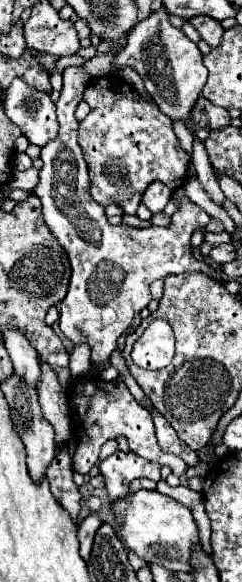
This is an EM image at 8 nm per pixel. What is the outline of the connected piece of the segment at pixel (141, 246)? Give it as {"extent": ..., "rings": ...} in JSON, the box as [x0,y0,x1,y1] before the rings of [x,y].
{"extent":[33,67,225,367],"rings":[[[67,67],[63,71],[63,89],[57,105],[59,135],[41,149],[43,169],[39,171],[39,183],[33,193],[41,199],[43,219],[51,233],[61,241],[71,261],[71,281],[65,299],[59,305],[59,327],[73,343],[91,345],[91,361],[109,367],[109,355],[117,345],[117,339],[131,325],[133,317],[145,309],[151,301],[149,285],[155,279],[163,279],[171,273],[201,271],[225,285],[223,277],[213,271],[205,261],[191,257],[189,241],[197,225],[207,225],[211,217],[189,201],[183,189],[175,191],[179,211],[171,217],[169,227],[137,229],[129,225],[111,225],[105,217],[103,205],[97,205],[89,197],[87,163],[81,147],[77,145],[77,117],[75,107],[83,99],[83,91],[89,85],[91,75],[83,67]]]}

